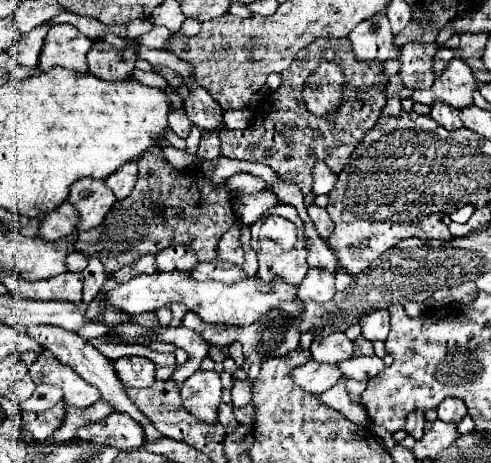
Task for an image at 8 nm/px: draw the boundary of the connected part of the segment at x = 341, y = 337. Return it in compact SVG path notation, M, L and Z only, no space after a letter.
M333 333L323 339L315 339L311 345L311 357L319 363L337 363L353 355L353 341L345 333Z

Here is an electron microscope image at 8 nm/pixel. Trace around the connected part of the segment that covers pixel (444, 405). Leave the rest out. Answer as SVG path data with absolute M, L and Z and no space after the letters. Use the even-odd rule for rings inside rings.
M443 399L437 407L437 413L439 413L439 419L441 421L451 421L451 423L457 423L461 421L465 415L467 415L467 407L461 399Z

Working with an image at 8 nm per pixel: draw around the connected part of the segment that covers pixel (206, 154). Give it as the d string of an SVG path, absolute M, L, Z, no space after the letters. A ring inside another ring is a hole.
M207 131L199 143L199 159L217 159L219 157L219 135L217 131Z

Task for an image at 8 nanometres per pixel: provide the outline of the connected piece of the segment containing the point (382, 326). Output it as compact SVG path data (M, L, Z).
M387 309L373 311L373 313L365 315L359 323L361 323L365 339L369 339L369 341L375 341L375 339L385 341L387 333L389 333L389 327L391 327L389 325L389 311Z

